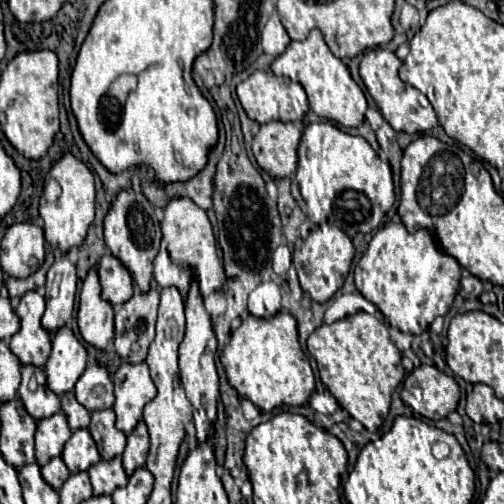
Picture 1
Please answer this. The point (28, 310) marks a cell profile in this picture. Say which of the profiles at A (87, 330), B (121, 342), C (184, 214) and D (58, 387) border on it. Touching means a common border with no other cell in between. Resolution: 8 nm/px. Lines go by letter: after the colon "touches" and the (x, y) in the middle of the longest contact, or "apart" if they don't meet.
A: apart
B: apart
C: apart
D: touches (50, 350)

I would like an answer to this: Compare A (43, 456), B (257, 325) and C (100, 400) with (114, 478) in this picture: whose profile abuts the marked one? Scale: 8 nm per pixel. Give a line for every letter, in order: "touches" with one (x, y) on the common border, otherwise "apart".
A: apart
B: apart
C: apart

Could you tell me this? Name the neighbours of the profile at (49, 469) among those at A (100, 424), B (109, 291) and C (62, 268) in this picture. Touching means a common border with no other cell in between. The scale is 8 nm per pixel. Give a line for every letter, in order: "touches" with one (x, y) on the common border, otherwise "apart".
A: apart
B: apart
C: apart

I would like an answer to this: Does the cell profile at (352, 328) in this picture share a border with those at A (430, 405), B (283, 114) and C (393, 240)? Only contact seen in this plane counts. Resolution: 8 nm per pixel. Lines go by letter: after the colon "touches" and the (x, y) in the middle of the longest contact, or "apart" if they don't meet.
A: touches (402, 380)
B: apart
C: touches (384, 321)

